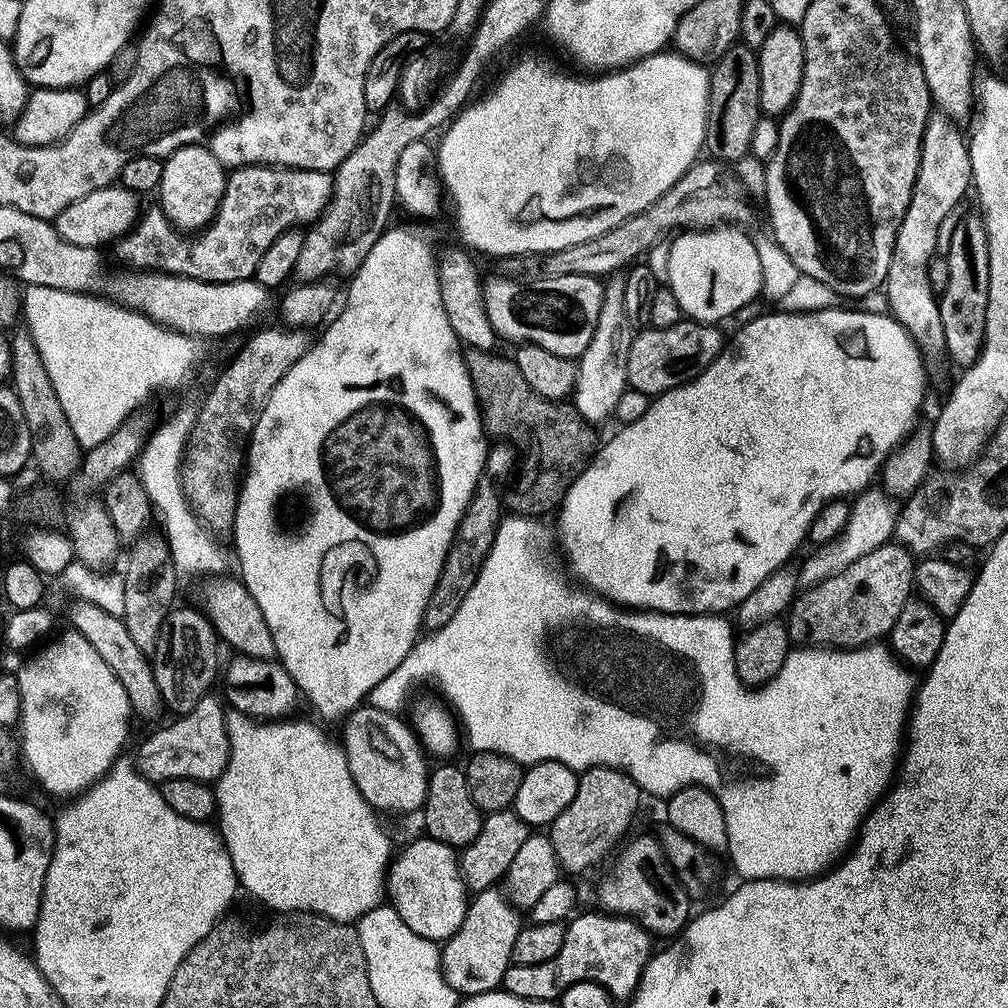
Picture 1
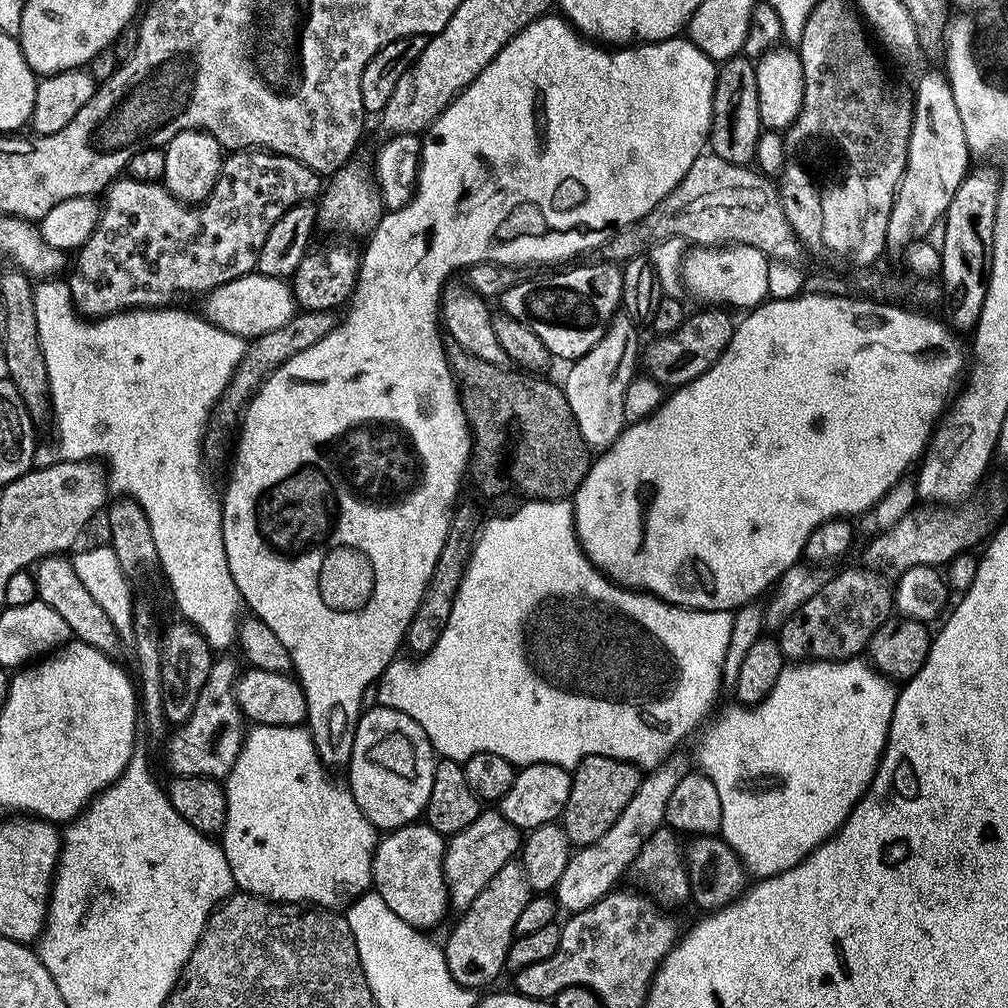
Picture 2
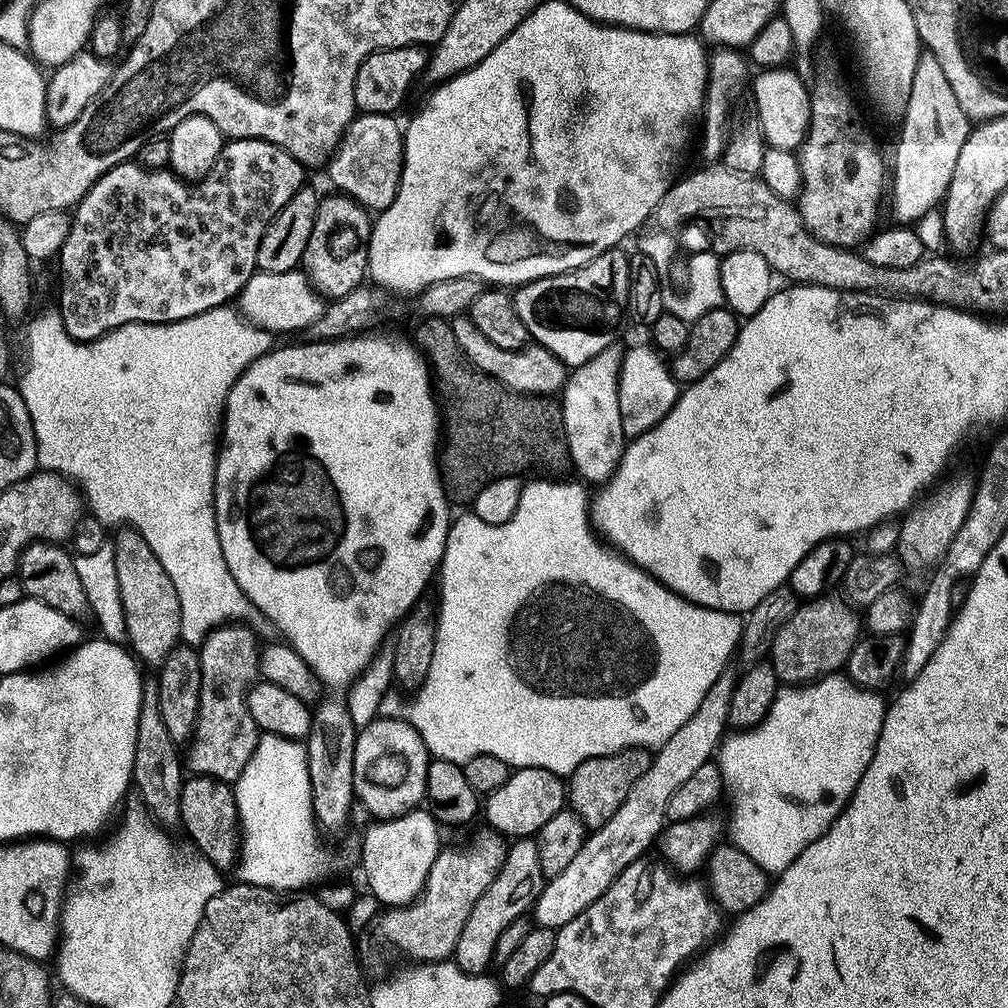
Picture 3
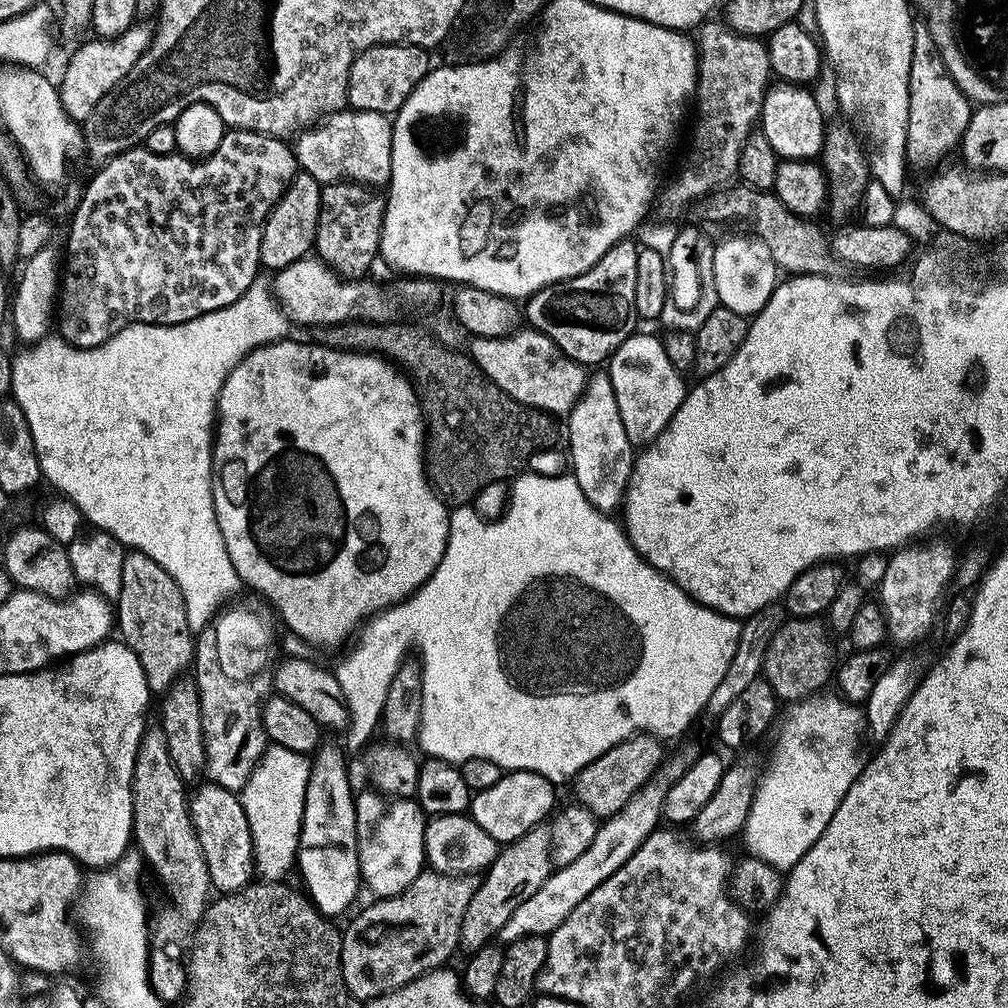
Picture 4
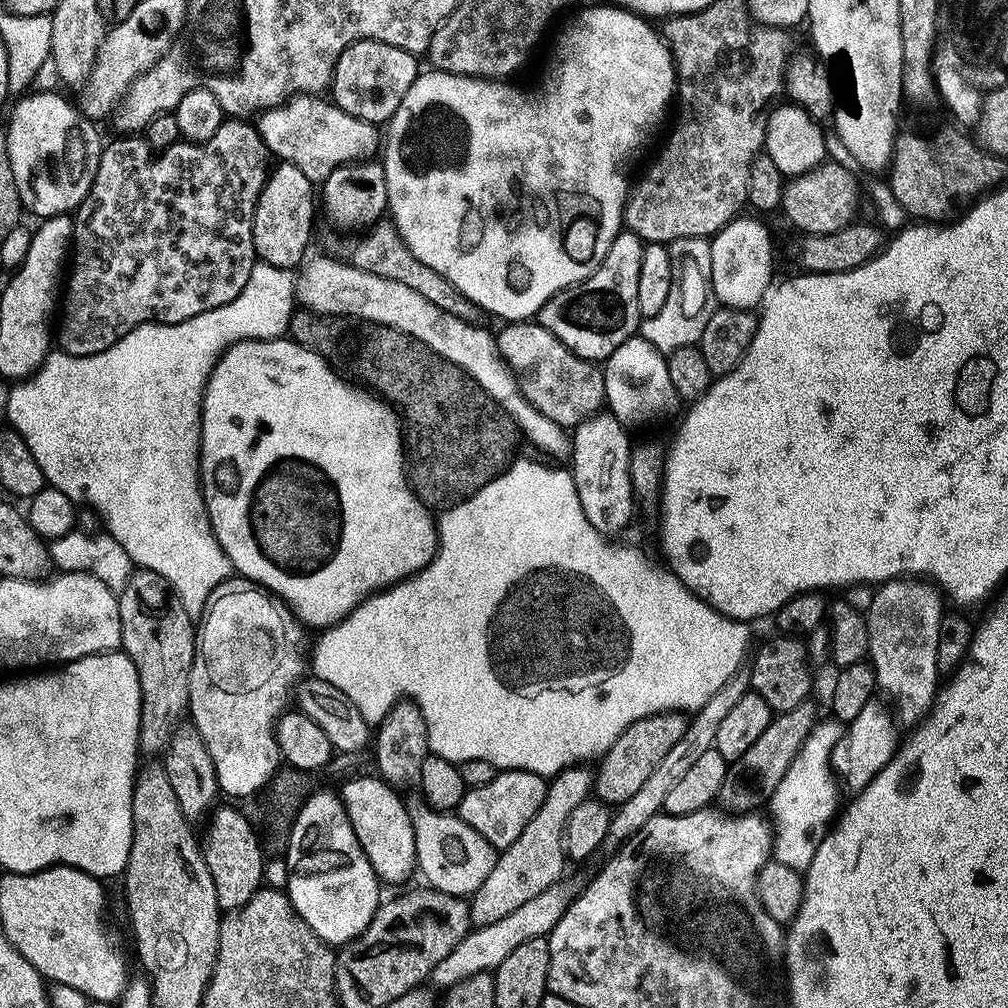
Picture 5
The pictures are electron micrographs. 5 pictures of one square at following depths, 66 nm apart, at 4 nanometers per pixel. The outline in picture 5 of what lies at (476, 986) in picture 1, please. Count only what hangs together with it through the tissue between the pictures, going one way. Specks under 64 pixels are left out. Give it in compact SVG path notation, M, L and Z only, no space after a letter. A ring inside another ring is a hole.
M588 766L564 768L557 776L547 781L547 786L542 806L538 806L538 814L534 814L534 818L526 822L526 830L522 830L522 834L514 838L512 845L499 853L494 870L490 871L482 886L471 895L468 913L473 925L498 922L498 918L514 914L518 906L530 902L530 898L542 894L542 890L553 887L559 881L556 879L563 874L564 864L566 865L564 855L566 818L570 818L578 802L589 799L594 788L594 772Z

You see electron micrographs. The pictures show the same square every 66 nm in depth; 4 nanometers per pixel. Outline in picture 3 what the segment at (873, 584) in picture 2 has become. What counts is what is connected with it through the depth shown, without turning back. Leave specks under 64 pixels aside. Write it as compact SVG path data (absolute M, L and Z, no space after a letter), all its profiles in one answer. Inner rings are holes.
M825 594L801 603L778 630L770 649L770 663L781 685L807 686L822 676L839 673L847 665L854 646L862 639L862 616L837 596Z

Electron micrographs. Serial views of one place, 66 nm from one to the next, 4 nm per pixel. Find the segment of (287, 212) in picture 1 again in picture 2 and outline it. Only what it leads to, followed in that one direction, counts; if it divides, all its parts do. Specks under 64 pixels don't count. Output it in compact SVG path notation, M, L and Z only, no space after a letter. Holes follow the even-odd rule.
M236 150L223 157L223 168L217 184L213 187L211 194L199 205L193 206L191 203L184 203L167 191L163 183L142 182L131 178L117 178L112 185L104 189L102 193L102 211L100 213L100 223L90 234L88 241L82 245L75 253L76 265L71 268L66 276L68 290L72 295L72 307L84 318L99 318L101 316L112 316L115 312L123 312L134 308L166 308L179 298L183 292L200 292L207 294L222 286L226 282L234 282L234 278L242 278L250 272L256 271L256 259L262 250L262 242L266 242L266 234L290 210L295 204L311 201L321 191L322 180L317 173L312 172L302 162L298 162L289 156L283 156L277 152L267 150Z

